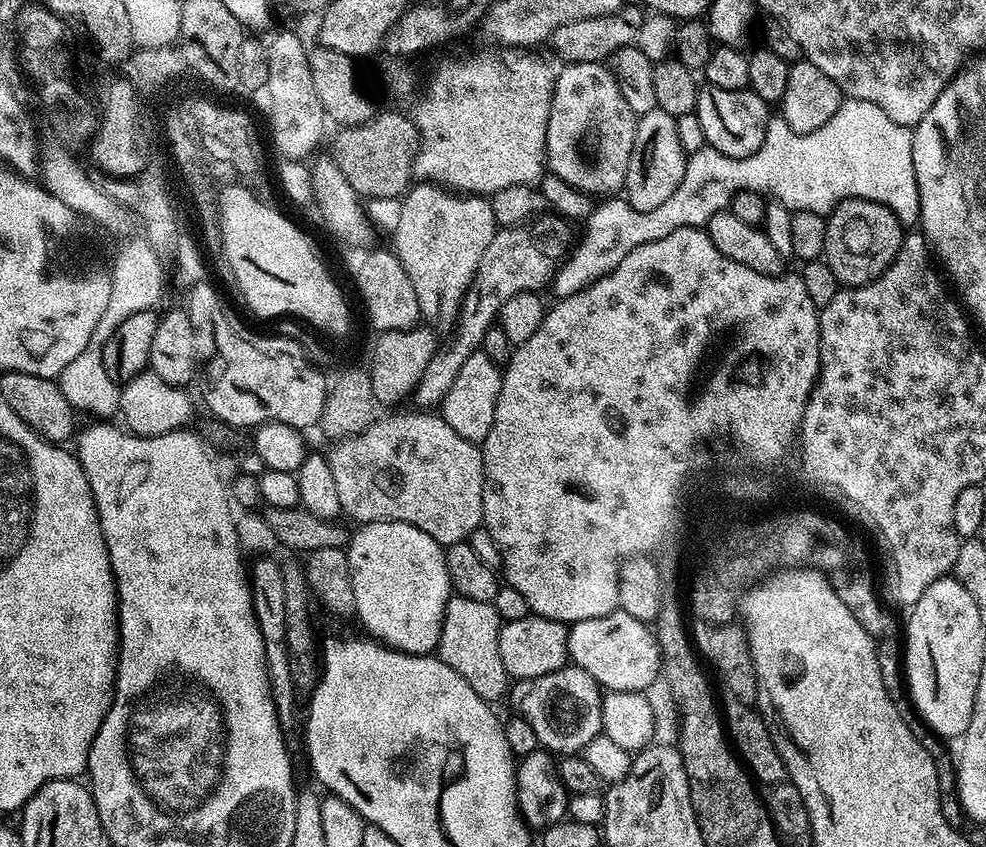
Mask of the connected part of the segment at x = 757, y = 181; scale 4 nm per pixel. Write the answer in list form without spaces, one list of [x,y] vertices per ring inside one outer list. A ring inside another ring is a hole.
[[[848,98],[841,103],[840,109],[834,114],[834,118],[830,118],[830,122],[826,122],[826,126],[822,126],[813,132],[796,132],[783,118],[769,119],[768,133],[762,142],[762,146],[758,146],[758,150],[746,158],[730,158],[726,154],[722,154],[718,150],[707,146],[691,153],[686,159],[686,170],[682,174],[682,182],[678,182],[678,190],[674,190],[674,194],[670,194],[670,198],[666,198],[666,202],[662,202],[662,206],[658,206],[654,210],[650,210],[649,212],[634,210],[634,206],[630,206],[627,199],[624,198],[601,199],[599,203],[593,207],[588,218],[583,221],[582,227],[584,227],[584,233],[581,234],[580,241],[578,241],[577,244],[575,241],[574,247],[569,251],[563,263],[555,269],[554,275],[551,277],[550,288],[552,284],[553,297],[559,298],[561,296],[574,294],[578,290],[585,288],[587,284],[593,284],[598,278],[610,274],[616,269],[618,262],[622,262],[622,258],[626,258],[626,254],[630,254],[630,250],[638,250],[638,246],[642,246],[646,242],[658,242],[658,238],[666,238],[666,234],[674,234],[674,230],[682,230],[683,228],[704,228],[705,226],[711,225],[713,218],[731,205],[733,193],[741,192],[742,190],[754,190],[761,194],[769,194],[768,192],[770,192],[772,194],[770,195],[771,197],[780,201],[781,204],[791,209],[792,212],[818,212],[827,214],[831,212],[837,204],[841,204],[841,202],[846,199],[862,198],[863,200],[873,200],[879,204],[885,204],[885,206],[899,218],[901,224],[905,226],[915,225],[920,219],[920,195],[918,194],[918,182],[914,174],[914,158],[912,157],[912,132],[902,127],[898,122],[891,120],[874,102]]]

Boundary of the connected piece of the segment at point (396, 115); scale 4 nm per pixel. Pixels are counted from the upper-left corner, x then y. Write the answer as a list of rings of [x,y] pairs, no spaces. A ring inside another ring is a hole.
[[[377,111],[368,121],[361,125],[350,125],[341,127],[332,144],[330,155],[338,162],[338,170],[342,170],[346,182],[354,186],[356,194],[360,198],[371,198],[372,200],[394,200],[403,197],[413,183],[413,164],[416,154],[420,149],[420,134],[416,128],[415,119],[403,116],[400,112]]]

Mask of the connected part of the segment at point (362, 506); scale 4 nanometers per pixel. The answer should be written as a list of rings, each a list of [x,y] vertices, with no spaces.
[[[411,410],[412,412],[400,412],[397,416],[378,418],[368,427],[365,432],[358,433],[357,436],[349,436],[346,440],[341,440],[335,445],[333,452],[327,453],[330,474],[334,474],[334,483],[338,490],[338,502],[341,513],[346,517],[353,516],[360,524],[370,522],[406,522],[410,526],[418,526],[430,538],[434,538],[439,544],[445,546],[449,544],[459,544],[467,541],[476,528],[481,527],[484,511],[482,510],[482,498],[484,497],[484,457],[481,449],[473,441],[462,438],[451,426],[444,421],[443,415],[433,414],[431,411]]]

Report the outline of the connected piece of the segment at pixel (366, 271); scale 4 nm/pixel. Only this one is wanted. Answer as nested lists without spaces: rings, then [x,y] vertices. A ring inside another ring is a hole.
[[[384,248],[356,250],[348,260],[348,268],[352,271],[352,280],[364,299],[364,308],[368,311],[368,320],[376,327],[377,333],[403,328],[417,327],[422,312],[422,300],[416,297],[417,285],[410,282],[404,264],[396,257],[395,251]]]

